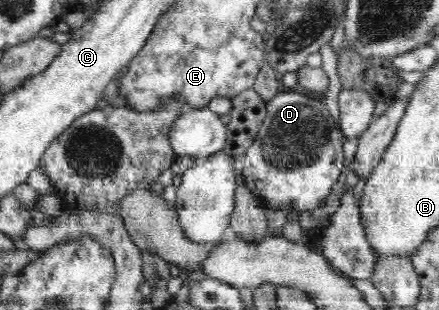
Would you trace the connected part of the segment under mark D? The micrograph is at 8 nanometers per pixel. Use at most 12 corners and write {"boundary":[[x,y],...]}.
{"boundary":[[280,90],[240,173],[267,210],[317,209],[342,179],[323,98]]}

